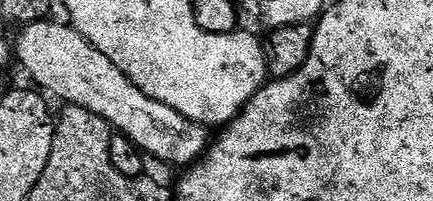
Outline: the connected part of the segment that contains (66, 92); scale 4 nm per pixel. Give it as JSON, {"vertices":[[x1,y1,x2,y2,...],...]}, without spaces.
{"vertices":[[47,19,27,25,21,30,22,34,16,37,16,61,26,68,27,75,35,81,33,84,39,90,45,91,51,98,52,96,59,97,66,105,79,105,100,115,100,119,104,119,117,132,132,139,132,143,143,153,156,155,156,159,164,159,169,165,189,167,207,152,207,126,198,125,195,121,190,121,184,115,180,115,180,111,144,95,144,91,140,91,140,87,136,87,136,83,132,83,132,79,128,79,128,75,124,75,124,71,120,71,120,67,116,67,116,63,112,63,108,55,96,51,96,47,92,47,88,39,80,36,73,25,69,23,61,25,60,22,54,20]]}

